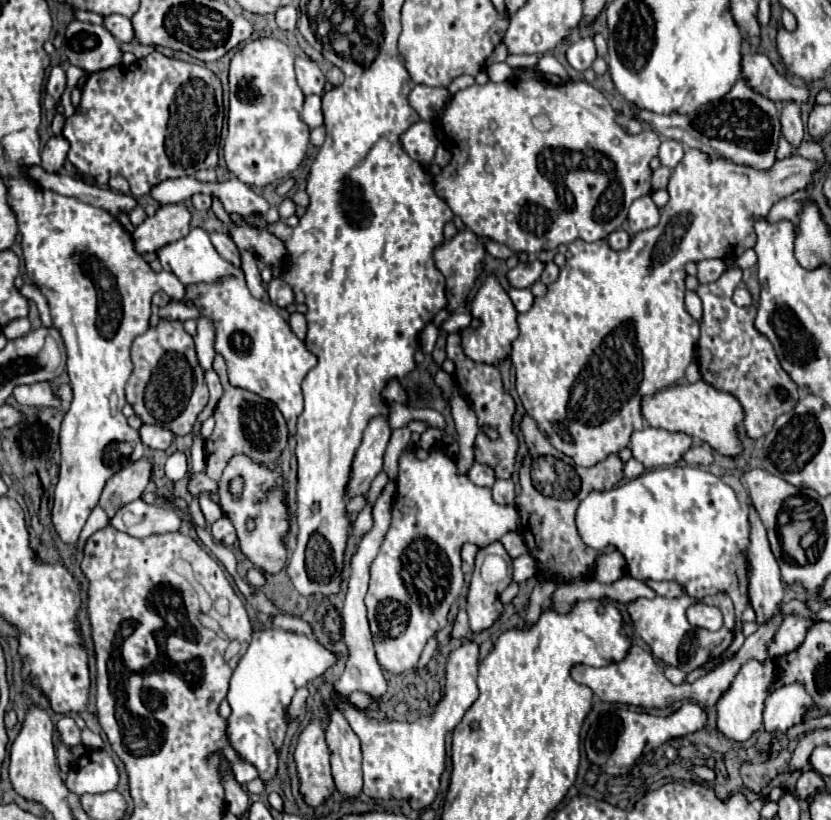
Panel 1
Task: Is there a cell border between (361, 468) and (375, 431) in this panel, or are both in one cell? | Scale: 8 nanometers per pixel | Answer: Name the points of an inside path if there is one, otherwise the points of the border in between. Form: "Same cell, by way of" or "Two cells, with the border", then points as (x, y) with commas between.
Same cell, by way of (358, 466)

